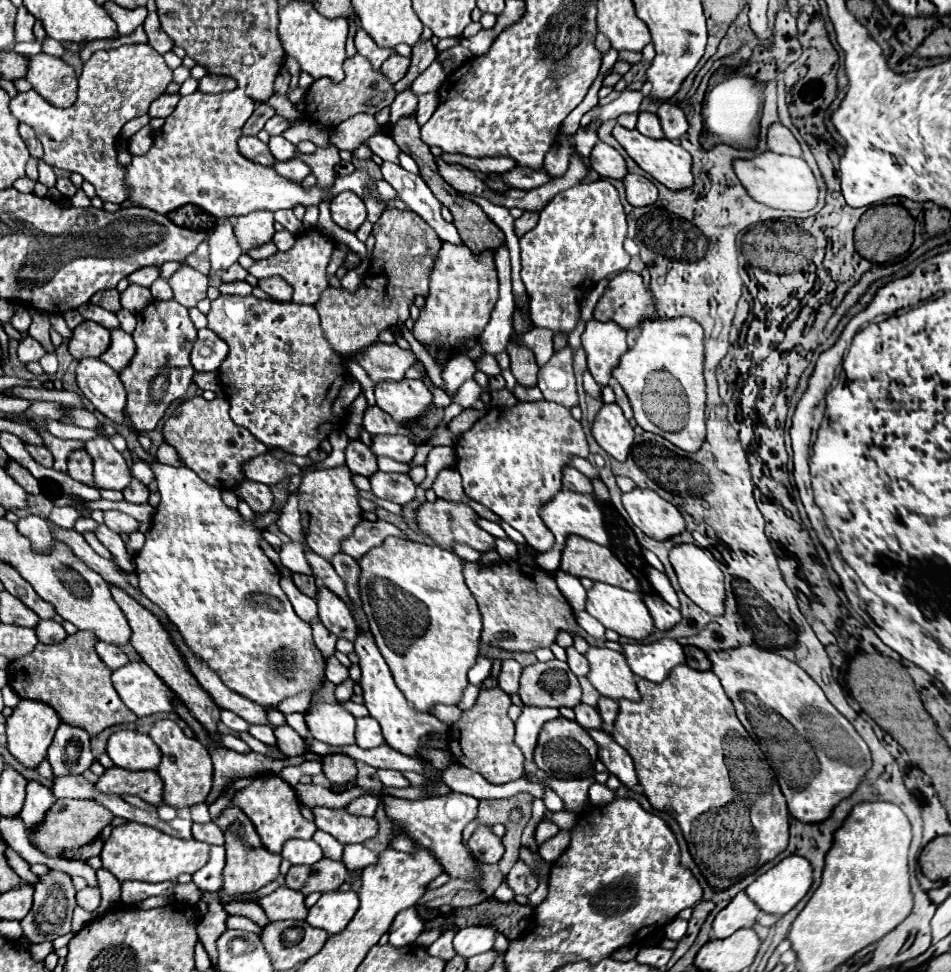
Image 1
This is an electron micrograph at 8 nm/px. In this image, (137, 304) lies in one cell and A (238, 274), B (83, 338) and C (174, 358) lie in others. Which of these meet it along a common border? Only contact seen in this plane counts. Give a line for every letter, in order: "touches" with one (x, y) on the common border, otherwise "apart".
A: apart
B: apart
C: touches (144, 308)

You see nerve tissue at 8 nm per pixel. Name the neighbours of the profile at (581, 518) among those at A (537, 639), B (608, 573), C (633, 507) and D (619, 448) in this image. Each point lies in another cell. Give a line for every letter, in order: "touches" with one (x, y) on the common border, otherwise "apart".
A: touches (544, 568)
B: touches (580, 537)
C: apart
D: apart

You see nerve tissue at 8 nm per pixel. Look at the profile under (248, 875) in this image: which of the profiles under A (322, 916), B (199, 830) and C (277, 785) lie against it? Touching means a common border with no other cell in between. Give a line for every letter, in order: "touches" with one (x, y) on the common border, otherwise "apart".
A: apart
B: touches (220, 831)
C: touches (253, 826)

